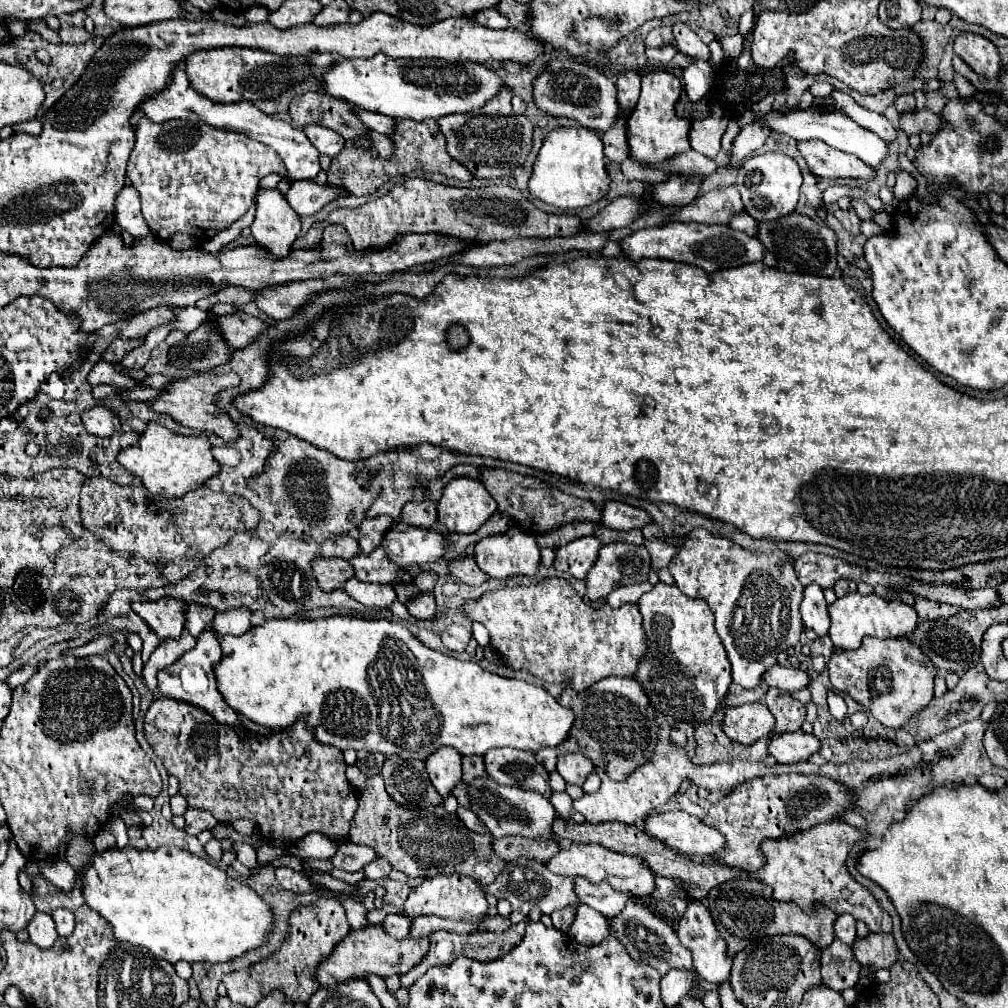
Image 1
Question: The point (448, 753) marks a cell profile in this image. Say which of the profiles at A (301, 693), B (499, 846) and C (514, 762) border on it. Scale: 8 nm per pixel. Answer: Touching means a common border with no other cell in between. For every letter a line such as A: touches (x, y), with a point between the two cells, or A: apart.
A: touches (445, 746)
B: apart
C: apart

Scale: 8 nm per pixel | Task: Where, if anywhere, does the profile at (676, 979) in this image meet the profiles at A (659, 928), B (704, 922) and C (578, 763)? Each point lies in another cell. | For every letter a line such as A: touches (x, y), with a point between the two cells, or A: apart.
A: touches (677, 967)
B: touches (703, 977)
C: apart

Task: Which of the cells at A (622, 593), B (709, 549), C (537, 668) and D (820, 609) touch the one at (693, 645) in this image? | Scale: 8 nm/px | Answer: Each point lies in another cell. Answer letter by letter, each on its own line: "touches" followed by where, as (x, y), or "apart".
A: touches (643, 593)
B: touches (714, 625)
C: touches (646, 638)
D: apart

